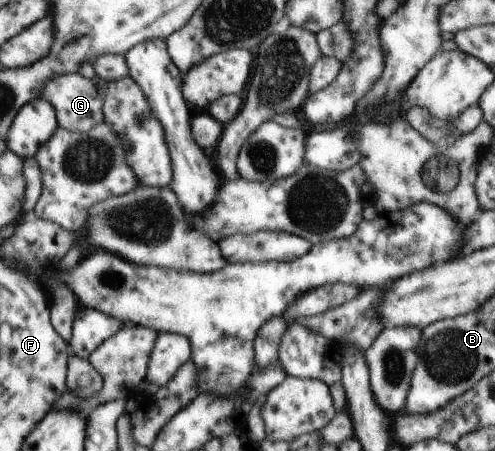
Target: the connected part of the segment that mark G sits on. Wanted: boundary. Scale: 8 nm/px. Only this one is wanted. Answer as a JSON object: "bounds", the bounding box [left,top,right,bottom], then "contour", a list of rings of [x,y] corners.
{"bounds":[42,73,108,132],"contour":[[[77,73],[56,76],[46,84],[42,97],[50,100],[57,109],[60,127],[73,132],[89,132],[105,121],[103,112],[108,82],[100,76],[87,80]]]}

